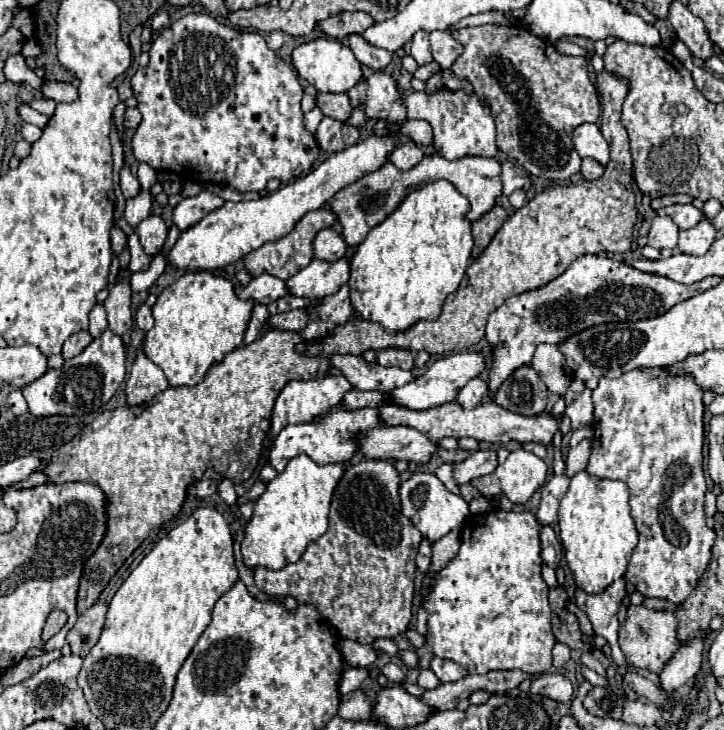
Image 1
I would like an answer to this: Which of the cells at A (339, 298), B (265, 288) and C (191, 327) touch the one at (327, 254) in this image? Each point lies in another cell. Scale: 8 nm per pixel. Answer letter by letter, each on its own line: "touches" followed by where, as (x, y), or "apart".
A: apart
B: apart
C: apart

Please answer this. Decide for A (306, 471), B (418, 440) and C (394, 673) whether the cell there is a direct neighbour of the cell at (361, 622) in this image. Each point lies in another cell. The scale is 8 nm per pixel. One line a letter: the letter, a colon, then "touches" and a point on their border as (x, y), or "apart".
A: touches (312, 540)
B: touches (379, 458)
C: apart

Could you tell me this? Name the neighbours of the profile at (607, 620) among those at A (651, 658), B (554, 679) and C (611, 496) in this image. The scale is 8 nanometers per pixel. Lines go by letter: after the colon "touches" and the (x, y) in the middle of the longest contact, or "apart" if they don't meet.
A: touches (619, 645)
B: apart
C: touches (598, 592)

